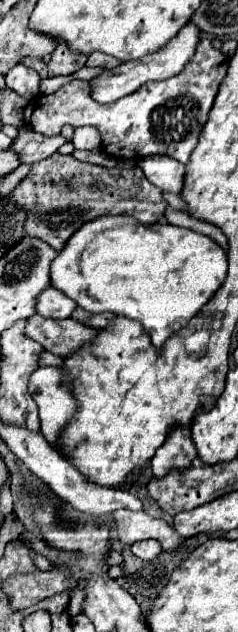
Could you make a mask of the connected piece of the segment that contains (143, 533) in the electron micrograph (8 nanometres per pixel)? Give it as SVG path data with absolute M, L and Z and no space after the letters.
M128 509L116 511L114 519L118 525L118 537L126 545L144 539L156 539L162 545L162 551L174 551L184 543L184 537L180 537L164 519L154 519L150 515L134 513Z

